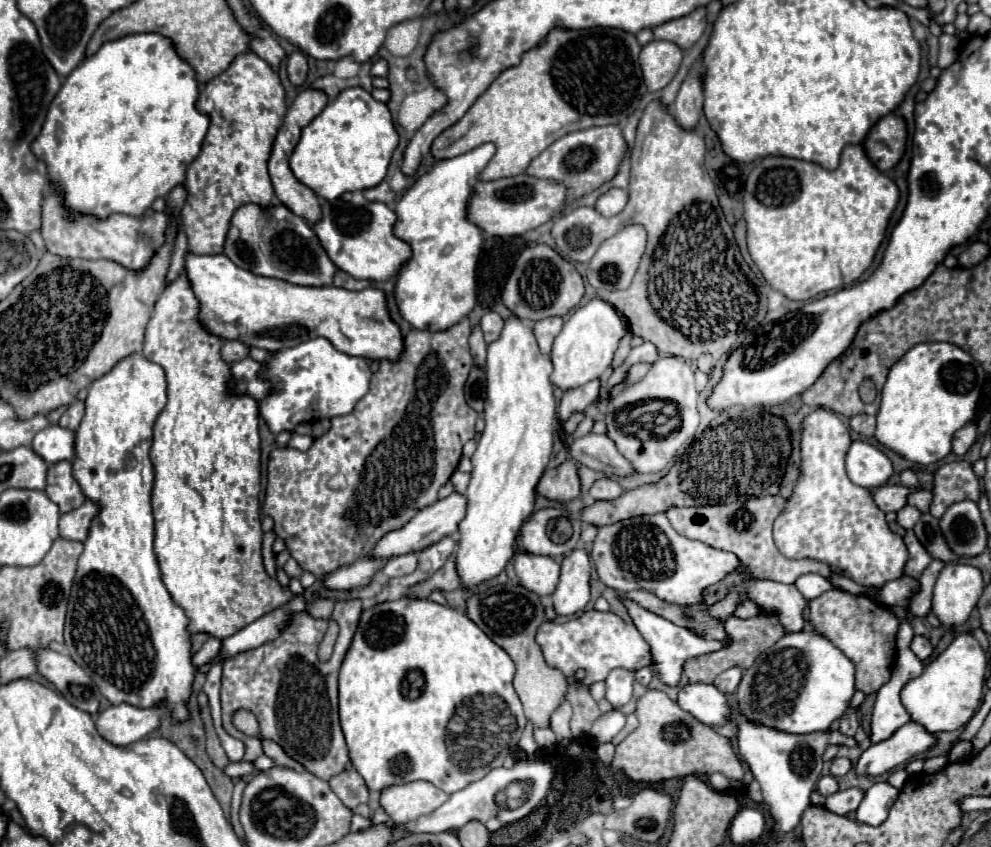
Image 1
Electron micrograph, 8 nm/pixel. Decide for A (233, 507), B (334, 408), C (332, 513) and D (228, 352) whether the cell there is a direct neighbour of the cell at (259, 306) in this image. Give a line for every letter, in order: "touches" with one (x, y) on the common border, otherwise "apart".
A: touches (200, 308)
B: touches (330, 343)
C: touches (400, 356)
D: touches (241, 340)

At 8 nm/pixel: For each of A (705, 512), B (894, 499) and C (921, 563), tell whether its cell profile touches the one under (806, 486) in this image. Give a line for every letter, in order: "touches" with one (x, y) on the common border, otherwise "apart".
A: touches (801, 557)
B: touches (875, 503)
C: touches (907, 555)

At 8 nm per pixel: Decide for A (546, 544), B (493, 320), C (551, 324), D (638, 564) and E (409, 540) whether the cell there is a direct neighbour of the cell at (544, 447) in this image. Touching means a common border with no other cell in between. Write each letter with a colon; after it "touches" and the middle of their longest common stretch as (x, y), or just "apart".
A: touches (518, 530)
B: touches (500, 331)
C: touches (537, 341)
D: apart
E: touches (465, 513)

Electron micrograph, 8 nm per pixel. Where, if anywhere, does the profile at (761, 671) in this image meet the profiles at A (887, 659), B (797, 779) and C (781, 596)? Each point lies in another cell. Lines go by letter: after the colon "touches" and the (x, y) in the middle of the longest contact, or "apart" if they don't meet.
A: touches (840, 649)
B: touches (770, 725)
C: touches (796, 631)

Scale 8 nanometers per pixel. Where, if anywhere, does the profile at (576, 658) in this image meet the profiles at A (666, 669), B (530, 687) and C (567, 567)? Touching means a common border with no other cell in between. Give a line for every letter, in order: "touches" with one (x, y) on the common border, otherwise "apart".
A: touches (645, 640)
B: touches (544, 655)
C: touches (578, 612)

